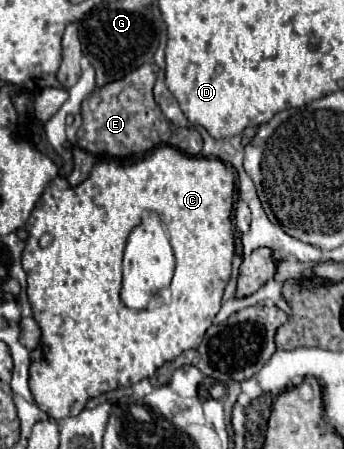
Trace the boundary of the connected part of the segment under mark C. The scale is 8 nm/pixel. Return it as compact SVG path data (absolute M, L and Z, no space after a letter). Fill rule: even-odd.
M159 146L155 150L151 150L149 154L143 156L145 160L133 160L133 162L117 162L117 160L105 160L105 162L99 162L93 166L91 170L91 176L79 184L77 188L71 188L69 182L61 176L57 176L45 190L45 194L41 196L39 204L35 206L35 210L31 212L29 220L27 220L27 232L29 232L29 238L27 238L27 244L25 244L25 250L23 250L23 270L27 272L27 294L29 294L29 300L31 300L31 306L33 306L33 316L35 320L39 322L41 326L41 332L43 332L43 338L41 338L41 344L49 346L49 354L47 356L41 356L41 348L35 348L31 358L33 358L33 366L31 366L31 392L33 392L33 398L37 402L37 406L47 412L51 418L59 420L59 418L69 418L69 416L75 416L83 410L83 406L87 404L87 400L103 394L103 392L111 392L115 388L121 388L121 386L131 386L143 378L151 378L155 374L155 370L159 366L163 366L163 362L169 362L173 358L177 358L179 354L183 354L185 350L191 350L195 346L199 346L199 342L203 340L203 334L205 330L211 326L215 314L219 312L221 308L221 296L223 296L223 288L227 284L227 280L231 278L231 258L233 258L233 252L235 252L235 246L233 246L233 222L231 222L231 212L233 212L233 194L235 194L235 172L231 168L227 168L219 158L203 158L203 156L187 156L171 146ZM143 210L155 210L157 214L163 216L165 224L167 224L167 230L171 232L171 246L173 246L173 252L175 252L175 260L177 260L177 268L175 268L175 276L173 276L173 296L171 296L171 302L169 304L163 304L163 306L157 306L157 308L147 308L147 310L141 310L141 312L135 312L135 310L127 310L119 298L119 282L121 282L121 262L123 262L123 242L127 242L127 234L131 232L131 226L137 226L139 224L139 218L141 218L141 212ZM49 232L53 234L53 244L41 248L39 246L39 238Z

